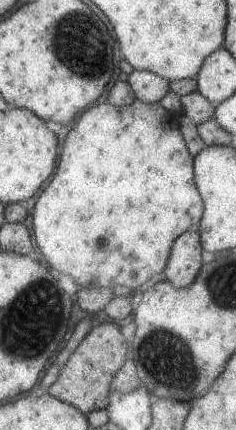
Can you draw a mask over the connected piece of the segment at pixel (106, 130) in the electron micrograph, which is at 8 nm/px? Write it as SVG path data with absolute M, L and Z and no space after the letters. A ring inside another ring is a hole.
M137 99L128 107L116 107L109 101L98 104L86 110L68 134L57 172L36 202L32 214L35 241L50 267L57 274L74 275L74 279L78 279L82 285L94 283L94 287L128 287L136 294L140 285L144 285L152 275L162 273L168 267L174 242L182 234L192 230L198 231L201 228L201 221L205 214L205 201L195 179L195 155L189 150L185 135L182 133L179 116L168 111L162 102L146 103Z

